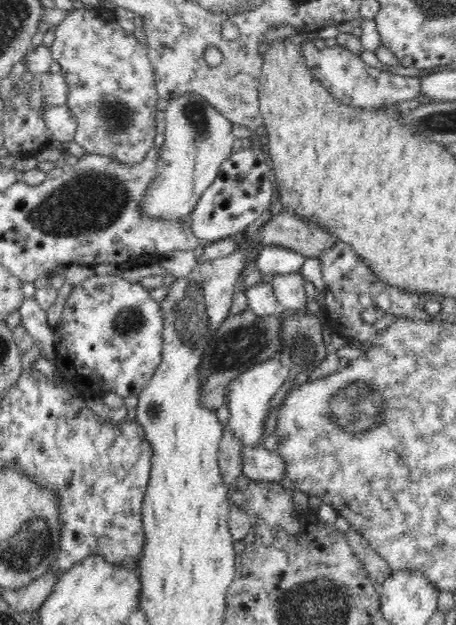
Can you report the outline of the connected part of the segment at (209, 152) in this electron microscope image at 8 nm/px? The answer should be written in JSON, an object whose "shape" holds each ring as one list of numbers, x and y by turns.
{"shape":[[197,94,182,95,169,103,156,179,144,191,140,212,146,218,181,222,188,220,201,195,214,183,224,160,232,155,236,137,232,134,233,123]]}

